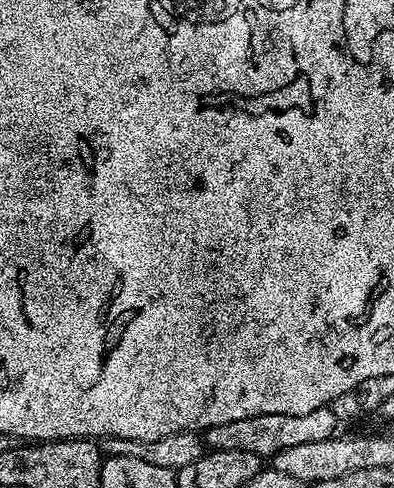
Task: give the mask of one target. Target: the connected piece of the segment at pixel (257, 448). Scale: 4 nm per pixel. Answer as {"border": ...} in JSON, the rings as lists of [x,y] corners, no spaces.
{"border":[[[334,407],[309,410],[309,414],[261,414],[249,418],[237,418],[237,422],[221,422],[221,426],[213,426],[202,433],[201,439],[212,452],[221,450],[249,450],[249,454],[257,454],[261,458],[272,458],[291,446],[308,445],[313,442],[325,442],[336,435],[339,420],[335,417]]]}

